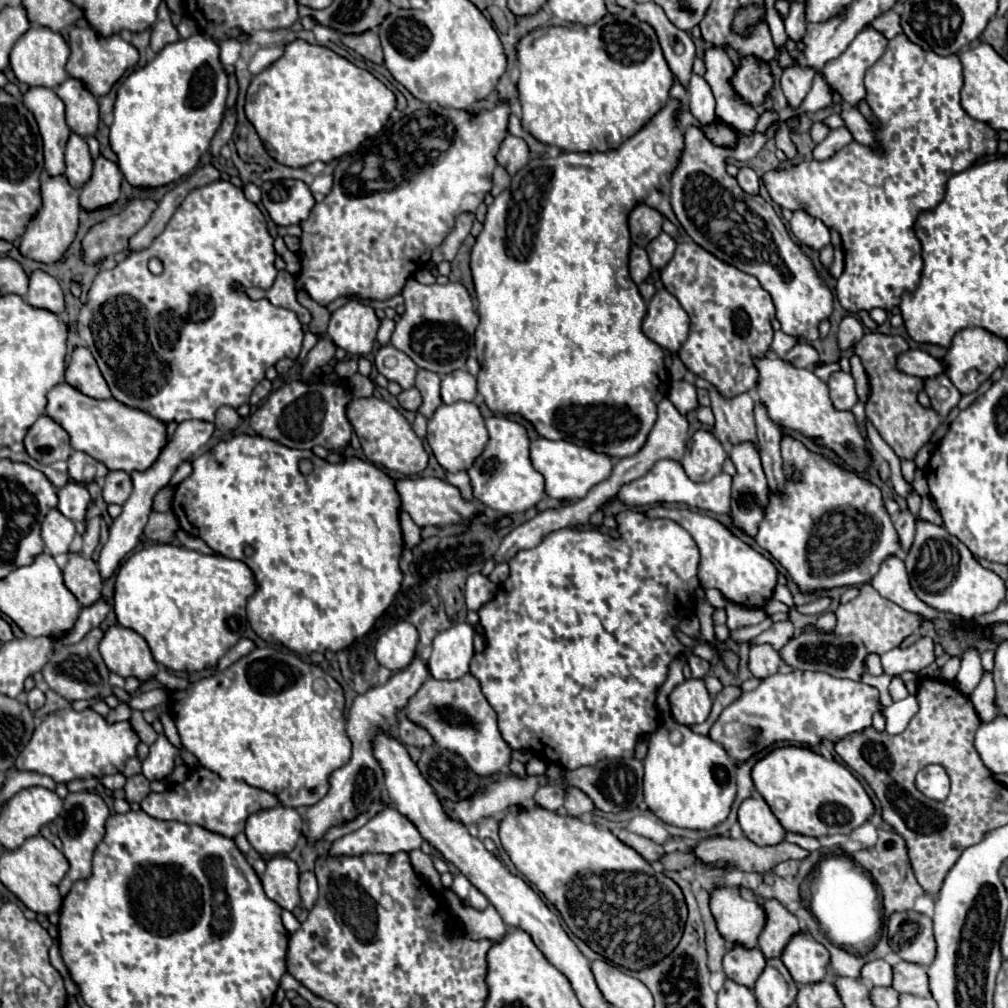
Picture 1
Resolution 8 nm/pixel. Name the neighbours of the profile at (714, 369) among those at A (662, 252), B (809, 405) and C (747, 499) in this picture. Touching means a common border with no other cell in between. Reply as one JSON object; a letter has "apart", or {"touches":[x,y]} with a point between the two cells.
{"A":{"touches":[670,259]},"B":{"touches":[757,369]},"C":"apart"}

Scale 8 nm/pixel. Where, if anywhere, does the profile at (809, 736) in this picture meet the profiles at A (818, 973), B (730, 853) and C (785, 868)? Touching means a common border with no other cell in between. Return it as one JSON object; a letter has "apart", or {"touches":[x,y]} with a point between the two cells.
{"A":"apart","B":"apart","C":"apart"}

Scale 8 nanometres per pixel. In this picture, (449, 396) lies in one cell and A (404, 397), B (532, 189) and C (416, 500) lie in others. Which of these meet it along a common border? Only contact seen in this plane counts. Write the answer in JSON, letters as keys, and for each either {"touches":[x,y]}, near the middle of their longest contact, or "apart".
{"A":"apart","B":{"touches":[476,387]},"C":"apart"}

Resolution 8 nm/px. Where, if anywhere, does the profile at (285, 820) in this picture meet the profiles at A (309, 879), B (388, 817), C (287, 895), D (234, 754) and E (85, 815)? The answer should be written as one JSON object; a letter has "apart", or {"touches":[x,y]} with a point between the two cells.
{"A":"apart","B":"apart","C":{"touches":[276,855]},"D":{"touches":[289,806]},"E":"apart"}

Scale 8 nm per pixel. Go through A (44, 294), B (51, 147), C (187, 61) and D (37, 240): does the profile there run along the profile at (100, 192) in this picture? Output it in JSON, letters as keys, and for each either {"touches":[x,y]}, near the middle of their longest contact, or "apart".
{"A":"apart","B":"apart","C":{"touches":[120,169]},"D":{"touches":[78,198]}}

